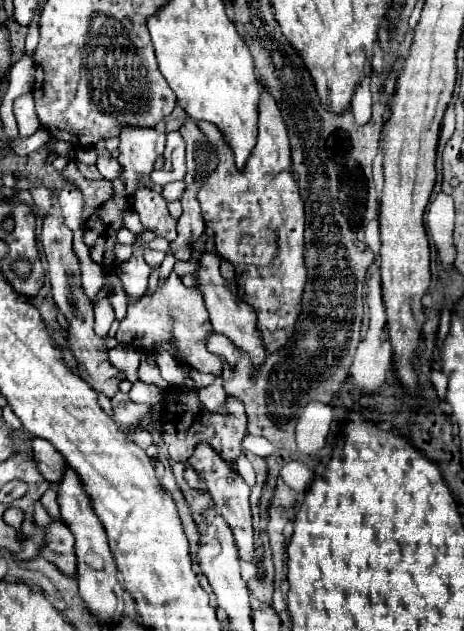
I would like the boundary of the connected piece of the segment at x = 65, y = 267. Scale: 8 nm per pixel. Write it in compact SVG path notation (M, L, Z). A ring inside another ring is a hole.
M53 195L53 207L43 219L41 243L43 243L43 251L45 251L45 257L47 257L47 275L49 275L49 283L51 283L53 301L55 301L59 313L65 315L67 325L69 325L67 345L73 351L73 355L79 363L79 377L83 381L87 381L95 391L101 391L111 399L119 391L117 385L119 385L121 379L125 379L125 373L121 373L119 369L115 369L109 363L103 339L97 337L95 331L93 331L93 325L95 325L93 305L91 305L91 301L85 295L83 285L81 285L81 263L79 263L79 259L73 251L73 233L71 233L71 229L67 229L63 225L63 215L61 215L61 209L59 209L57 195Z

